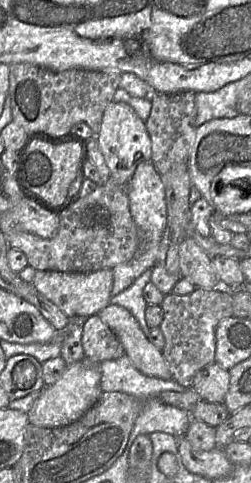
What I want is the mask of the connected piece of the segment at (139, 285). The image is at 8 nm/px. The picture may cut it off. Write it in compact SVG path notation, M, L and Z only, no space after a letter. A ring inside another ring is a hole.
M151 270L145 271L128 288L111 297L110 303L127 309L138 321L143 333L149 339L150 328L145 319L147 302L143 298L143 289L150 282Z

